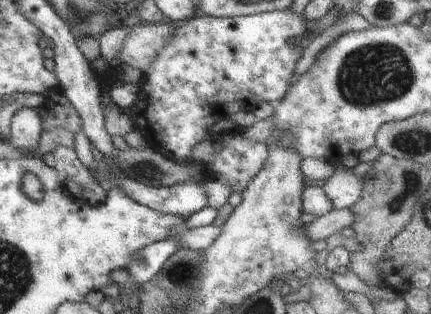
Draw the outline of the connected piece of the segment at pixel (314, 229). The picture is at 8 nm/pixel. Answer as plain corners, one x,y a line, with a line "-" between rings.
332,210
326,215
317,217
314,221
304,226
304,235
311,241
326,240
341,229
348,227
353,222
353,213
350,210

